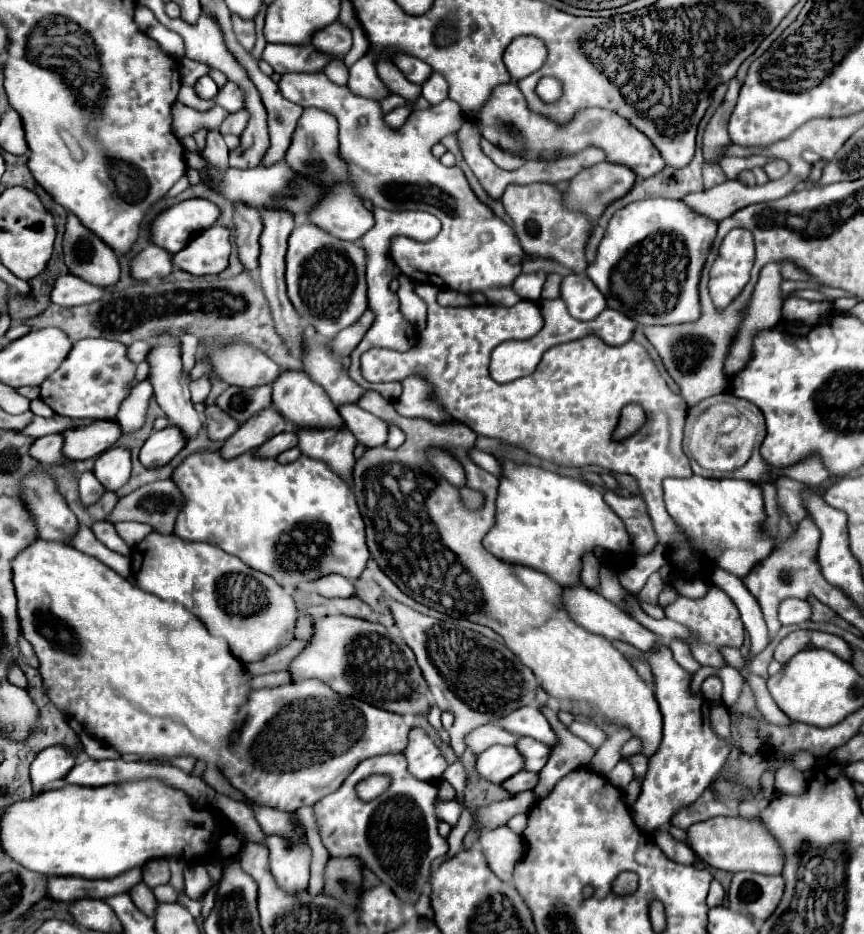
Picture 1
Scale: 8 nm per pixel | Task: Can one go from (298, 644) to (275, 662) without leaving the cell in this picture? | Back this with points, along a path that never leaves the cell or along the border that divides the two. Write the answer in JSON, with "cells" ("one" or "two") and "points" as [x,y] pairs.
{"cells":"one","points":[[286,654]]}

